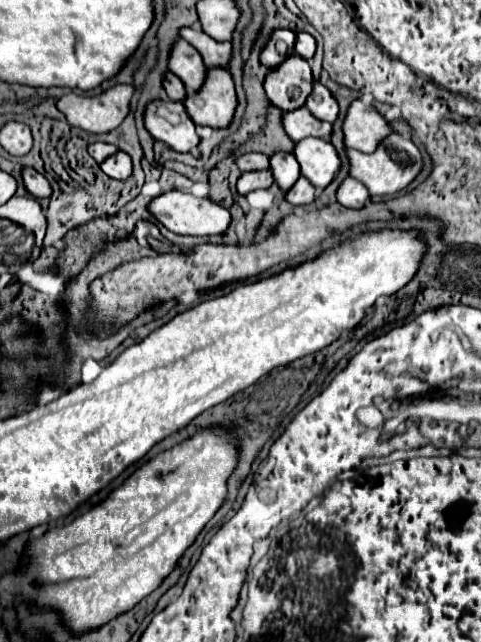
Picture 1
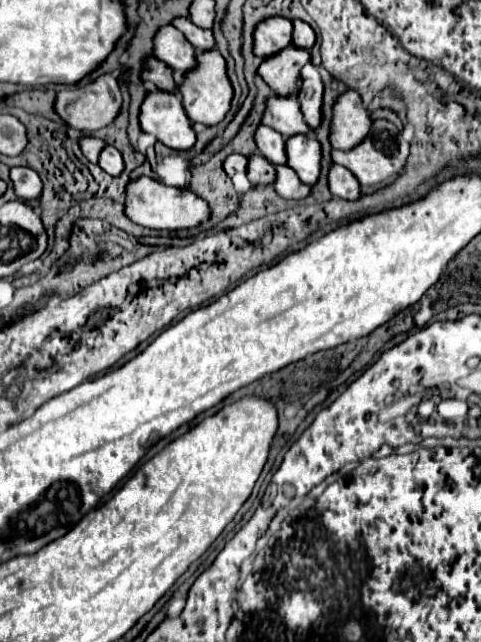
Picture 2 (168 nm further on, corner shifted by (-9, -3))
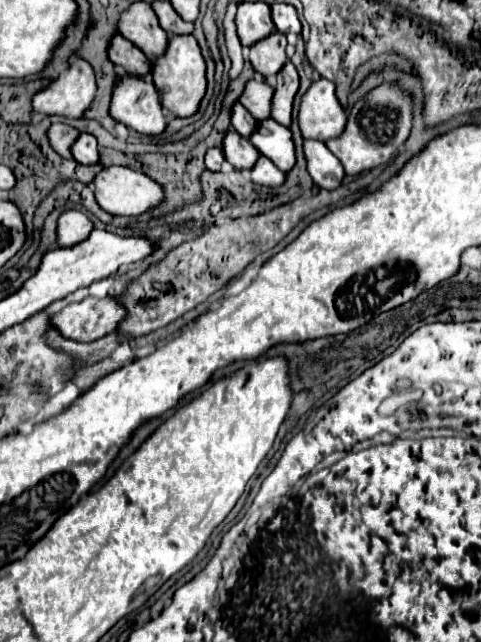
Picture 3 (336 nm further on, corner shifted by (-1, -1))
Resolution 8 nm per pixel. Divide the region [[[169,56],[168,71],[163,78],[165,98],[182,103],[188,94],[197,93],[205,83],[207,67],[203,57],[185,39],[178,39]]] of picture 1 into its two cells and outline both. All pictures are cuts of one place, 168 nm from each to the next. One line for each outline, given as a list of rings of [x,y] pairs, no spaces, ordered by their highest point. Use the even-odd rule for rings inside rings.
[[[178,39],[169,56],[168,71],[184,83],[187,92],[197,93],[205,83],[207,67],[203,57],[185,39]]]
[[[167,72],[163,78],[163,87],[165,98],[169,100],[182,103],[187,98],[189,92],[187,92],[183,82],[179,80],[173,73]]]

